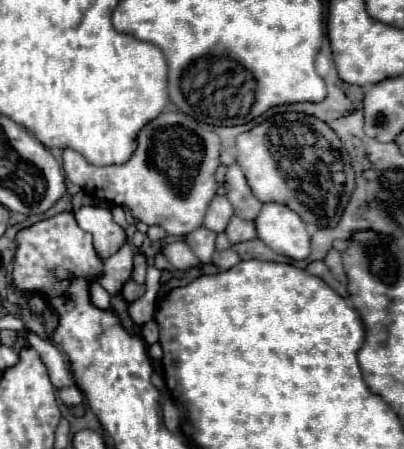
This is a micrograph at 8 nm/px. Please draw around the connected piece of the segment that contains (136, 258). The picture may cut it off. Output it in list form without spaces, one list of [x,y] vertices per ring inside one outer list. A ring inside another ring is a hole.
[[[137,251],[133,255],[133,281],[145,283],[145,271],[147,271],[147,257],[141,251]]]

